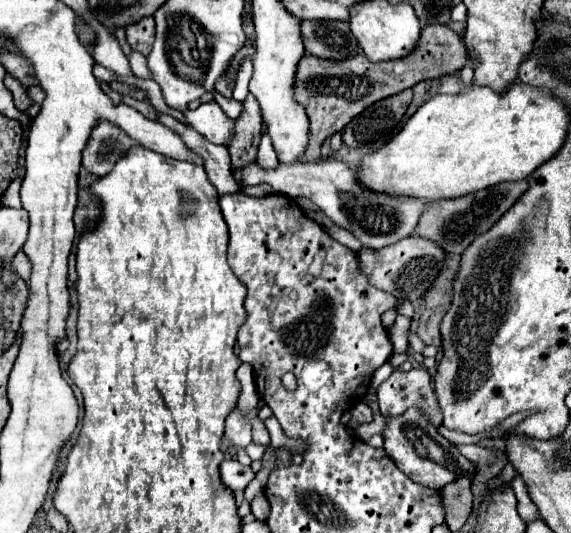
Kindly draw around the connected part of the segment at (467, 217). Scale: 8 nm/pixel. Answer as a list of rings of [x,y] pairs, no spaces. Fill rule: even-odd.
[[[520,180],[520,182],[502,182],[496,184],[494,188],[488,190],[480,190],[476,194],[466,194],[460,198],[450,198],[450,200],[438,200],[434,204],[428,204],[428,208],[424,210],[416,232],[418,236],[430,238],[436,244],[440,244],[448,254],[462,254],[464,248],[482,232],[486,232],[488,228],[492,228],[500,216],[510,210],[510,206],[528,190],[528,180]]]

